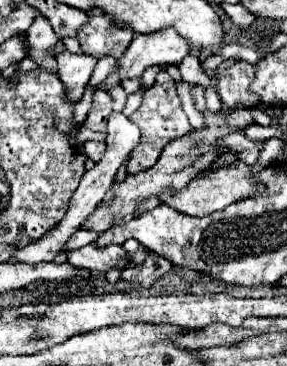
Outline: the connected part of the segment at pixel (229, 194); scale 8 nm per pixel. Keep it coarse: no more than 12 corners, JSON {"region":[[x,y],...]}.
{"region":[[242,161],[196,177],[160,199],[186,215],[210,215],[264,191]]}

